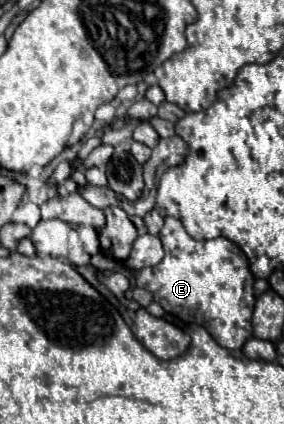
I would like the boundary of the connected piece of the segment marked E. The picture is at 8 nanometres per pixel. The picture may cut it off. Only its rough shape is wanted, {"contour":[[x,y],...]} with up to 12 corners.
{"contour":[[159,232],[135,284],[225,348],[253,338],[249,260],[229,238]]}

